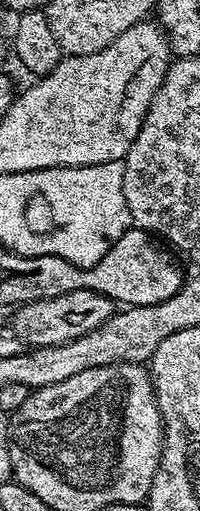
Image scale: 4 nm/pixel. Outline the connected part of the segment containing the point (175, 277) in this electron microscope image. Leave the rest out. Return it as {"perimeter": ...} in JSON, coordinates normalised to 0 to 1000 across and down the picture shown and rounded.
{"perimeter":[[[685,444],[645,446],[485,519],[450,524],[380,523],[380,538],[440,538],[440,554],[400,554],[400,560],[440,569],[480,569],[620,601],[725,601],[845,587],[870,573],[900,569],[920,534],[880,511],[885,501],[765,474],[775,470],[745,454]]]}

